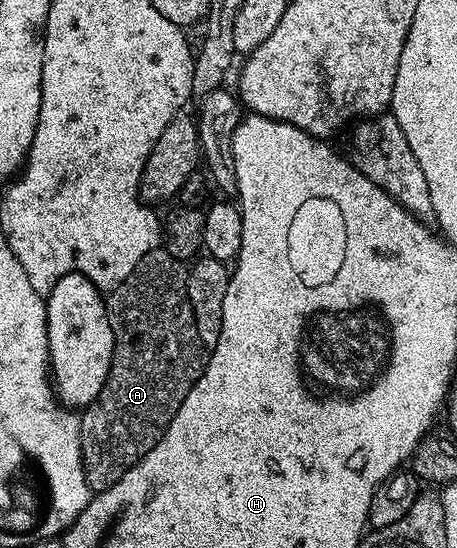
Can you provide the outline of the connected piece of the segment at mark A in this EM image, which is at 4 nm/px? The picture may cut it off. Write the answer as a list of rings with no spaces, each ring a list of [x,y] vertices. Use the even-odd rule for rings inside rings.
[[[158,247],[150,251],[147,255],[143,255],[143,259],[139,259],[139,263],[135,267],[135,271],[131,271],[131,275],[127,275],[127,279],[123,279],[123,283],[119,283],[104,298],[105,314],[109,317],[109,326],[113,332],[113,358],[111,359],[111,367],[107,379],[103,383],[103,387],[99,391],[99,395],[90,405],[84,406],[83,412],[80,414],[81,419],[81,470],[85,472],[85,482],[89,484],[90,490],[100,491],[114,485],[124,473],[133,466],[136,461],[143,455],[147,455],[147,451],[151,451],[151,447],[155,447],[155,443],[165,433],[165,428],[169,426],[169,420],[175,415],[175,411],[179,407],[179,403],[183,403],[183,399],[187,395],[187,391],[191,391],[191,387],[201,376],[203,368],[203,346],[197,335],[197,327],[193,320],[193,312],[188,301],[185,300],[185,290],[183,288],[182,278],[177,278],[178,262],[174,261],[170,253],[166,253],[164,248]]]

